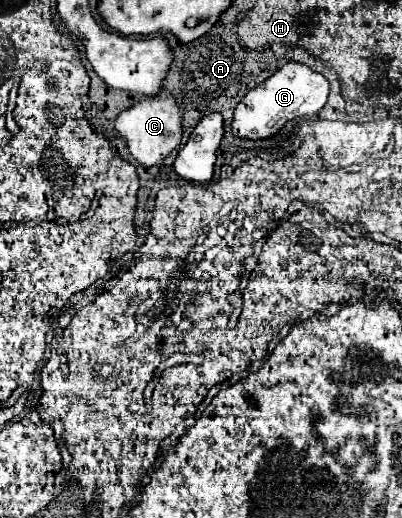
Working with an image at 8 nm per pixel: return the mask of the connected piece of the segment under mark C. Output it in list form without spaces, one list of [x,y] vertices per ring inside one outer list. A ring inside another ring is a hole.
[[[159,93],[155,97],[145,97],[129,109],[121,111],[115,119],[115,131],[127,141],[127,149],[133,159],[143,167],[153,167],[163,161],[181,143],[181,113],[173,97]]]

